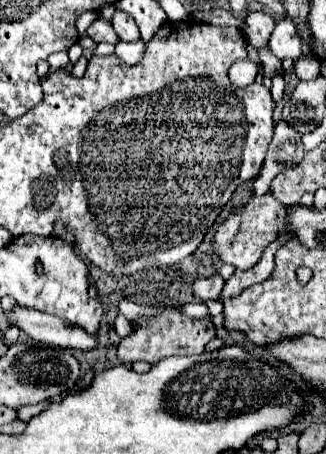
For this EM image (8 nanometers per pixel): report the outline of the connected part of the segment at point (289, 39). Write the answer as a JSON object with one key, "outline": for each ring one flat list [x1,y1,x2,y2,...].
{"outline":[[287,18,277,20,275,30,271,32,271,38,269,38,269,48,279,60,283,58,299,60,301,58,301,38,295,26,291,24,291,20]]}

